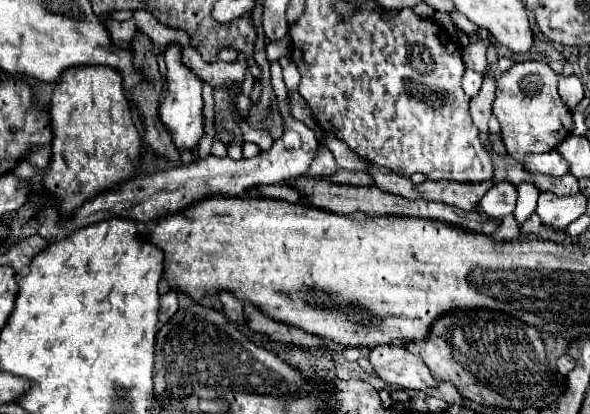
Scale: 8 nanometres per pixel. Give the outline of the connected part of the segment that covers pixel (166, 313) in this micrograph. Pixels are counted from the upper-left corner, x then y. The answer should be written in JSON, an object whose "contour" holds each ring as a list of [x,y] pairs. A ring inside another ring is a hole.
{"contour":[[[172,288],[168,294],[160,298],[160,324],[166,324],[178,312],[178,292]]]}

